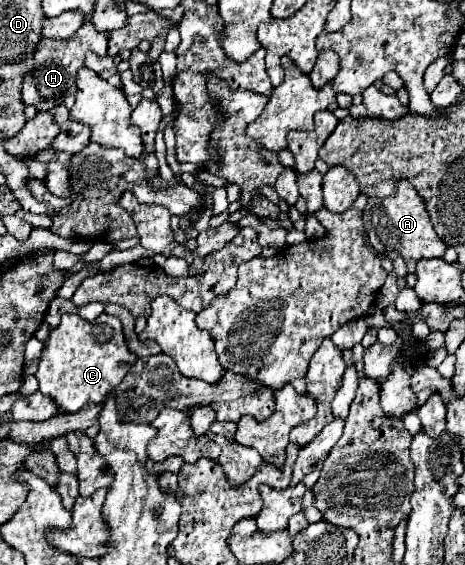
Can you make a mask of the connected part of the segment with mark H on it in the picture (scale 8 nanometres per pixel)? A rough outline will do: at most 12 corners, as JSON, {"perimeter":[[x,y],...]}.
{"perimeter":[[88,20],[66,40],[42,40],[22,102],[52,110],[76,94],[88,50],[106,56],[108,32]]}

